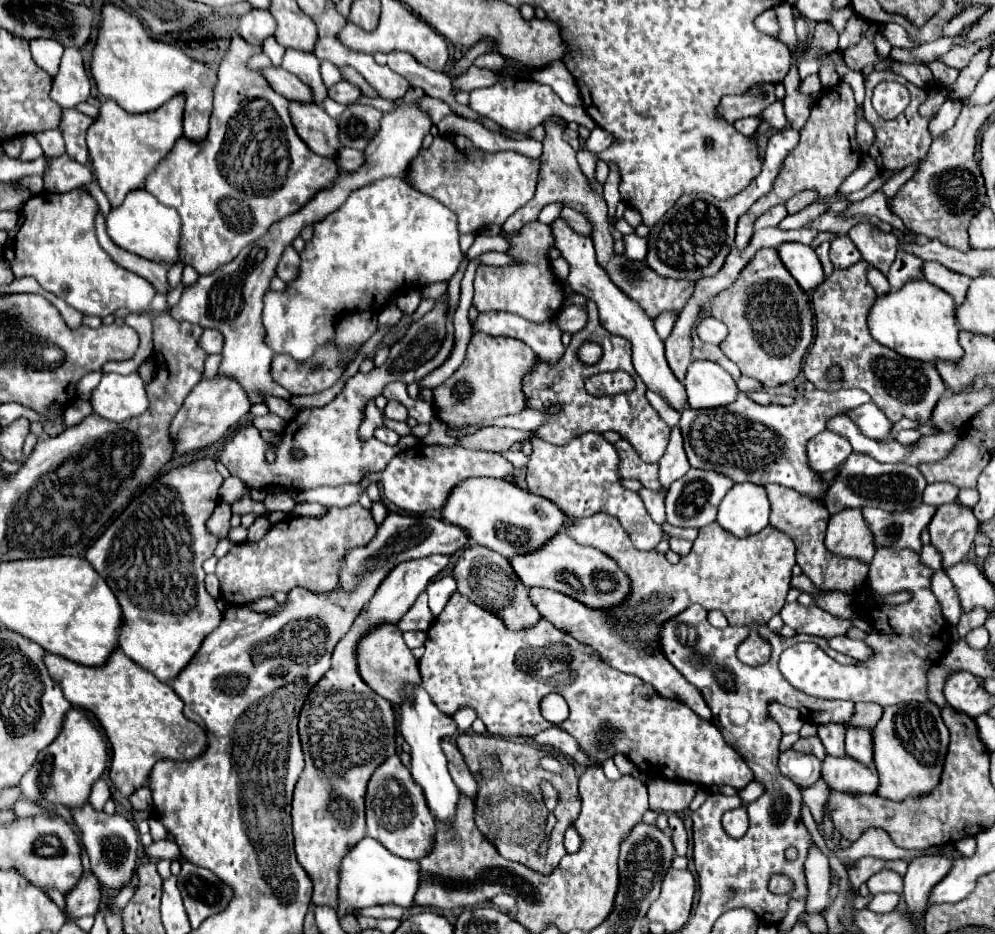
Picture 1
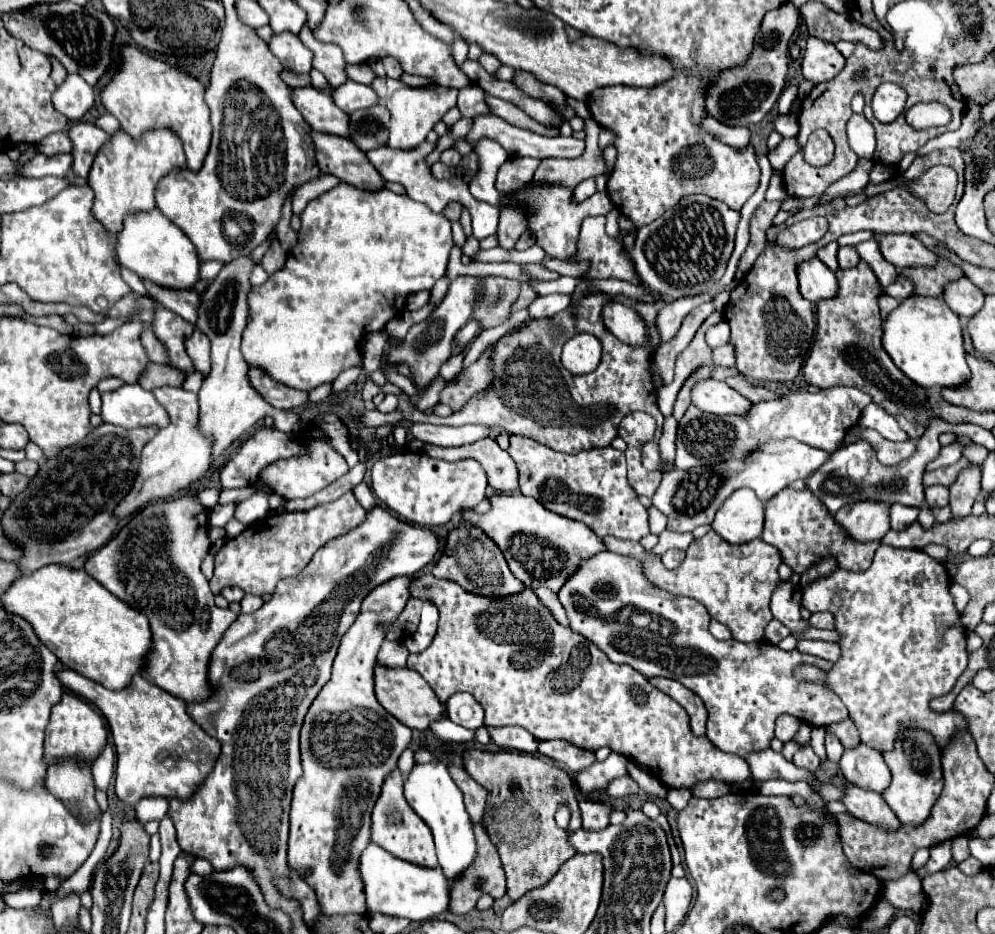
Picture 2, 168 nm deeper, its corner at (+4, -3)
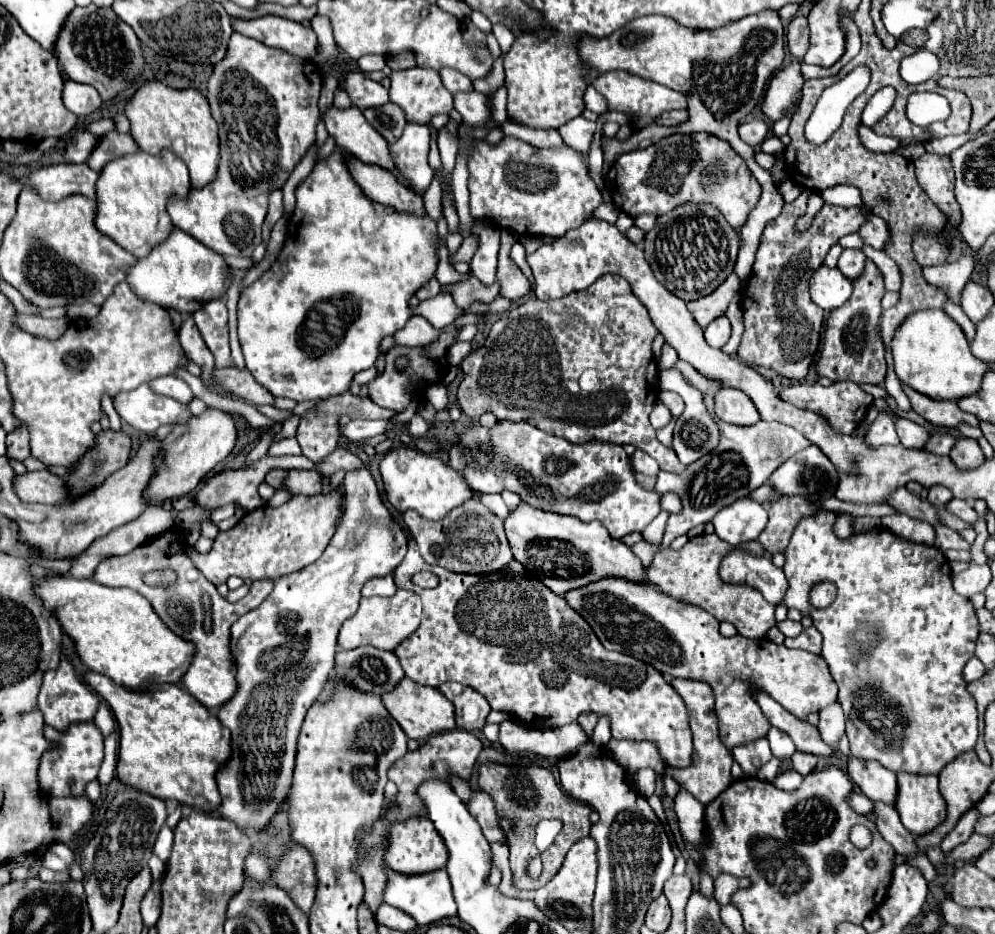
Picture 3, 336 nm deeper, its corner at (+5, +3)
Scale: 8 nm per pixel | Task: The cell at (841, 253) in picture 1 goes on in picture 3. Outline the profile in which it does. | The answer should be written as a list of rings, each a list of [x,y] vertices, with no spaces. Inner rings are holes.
[[[844,249],[840,259],[838,259],[838,269],[848,277],[848,279],[854,279],[862,273],[864,269],[864,253],[860,249]]]

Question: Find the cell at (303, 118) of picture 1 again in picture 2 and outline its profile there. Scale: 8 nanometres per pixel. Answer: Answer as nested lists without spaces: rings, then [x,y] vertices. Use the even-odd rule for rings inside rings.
[[[313,131],[313,139],[321,173],[331,173],[353,187],[363,187],[365,191],[385,189],[385,179],[381,179],[367,155],[359,151],[353,141],[319,131]]]

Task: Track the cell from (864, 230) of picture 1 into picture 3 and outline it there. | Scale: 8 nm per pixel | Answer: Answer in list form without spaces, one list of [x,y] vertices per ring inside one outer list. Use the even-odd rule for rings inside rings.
[[[864,245],[862,247],[864,255],[876,263],[876,267],[880,269],[882,277],[884,277],[884,285],[888,291],[898,291],[900,289],[900,269],[898,265],[884,253],[884,251],[876,251],[874,247],[870,245]]]

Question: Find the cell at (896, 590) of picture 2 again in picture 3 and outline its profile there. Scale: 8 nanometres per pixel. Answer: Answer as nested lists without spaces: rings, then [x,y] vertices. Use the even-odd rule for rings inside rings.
[[[824,511],[824,513],[818,513],[814,517],[808,517],[808,519],[802,519],[798,525],[796,525],[796,531],[790,539],[790,545],[786,549],[786,565],[784,565],[784,573],[788,577],[788,583],[790,583],[790,593],[786,593],[786,607],[796,607],[802,611],[802,615],[810,615],[814,617],[814,627],[818,631],[822,631],[822,637],[824,637],[824,659],[830,667],[830,673],[834,677],[834,681],[838,683],[838,703],[842,705],[844,713],[846,713],[846,735],[850,739],[850,751],[854,757],[858,759],[876,759],[880,761],[886,769],[890,771],[910,771],[910,773],[940,773],[944,765],[948,765],[958,753],[962,751],[970,751],[974,749],[976,745],[976,739],[978,739],[978,713],[976,713],[976,703],[974,699],[970,697],[970,693],[966,691],[966,681],[962,679],[962,669],[964,665],[968,663],[968,659],[974,655],[974,643],[978,639],[978,619],[976,619],[976,613],[974,613],[974,607],[970,603],[970,599],[958,595],[952,587],[952,571],[950,571],[950,565],[948,565],[948,559],[944,557],[944,553],[936,547],[928,547],[928,545],[920,545],[920,543],[912,543],[912,541],[906,541],[902,537],[894,537],[888,529],[884,527],[878,527],[878,529],[872,529],[868,533],[862,533],[862,535],[852,535],[844,541],[836,539],[834,537],[834,531],[832,531],[832,525],[834,525],[834,519],[838,515],[834,511]],[[822,581],[832,581],[836,583],[838,587],[838,597],[836,601],[826,607],[826,609],[818,609],[810,603],[810,591],[814,585],[822,583]],[[856,631],[864,633],[862,639],[856,639]],[[900,725],[904,725],[902,729],[898,729]]]

